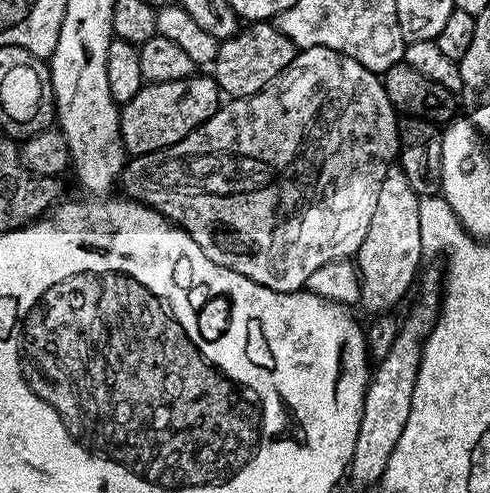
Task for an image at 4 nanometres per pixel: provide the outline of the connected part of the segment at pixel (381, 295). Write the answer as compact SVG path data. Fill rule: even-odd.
M392 167L386 172L384 183L380 183L380 196L376 199L376 211L372 211L372 223L368 223L368 235L364 235L364 243L360 243L356 254L358 278L362 280L361 308L366 308L370 315L393 310L393 305L410 288L415 288L422 256L420 198L412 191L402 168Z

